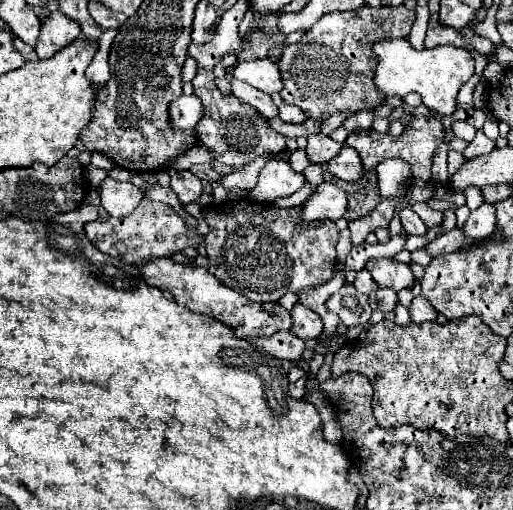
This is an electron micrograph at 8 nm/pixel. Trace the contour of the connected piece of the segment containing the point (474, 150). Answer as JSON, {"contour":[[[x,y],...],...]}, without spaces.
{"contour":[[[477,131],[475,139],[473,139],[473,141],[467,145],[467,149],[463,151],[463,157],[465,157],[465,159],[471,159],[471,157],[477,157],[477,155],[485,155],[485,153],[489,153],[489,151],[493,151],[493,149],[495,149],[495,141],[487,139],[483,131]]]}

